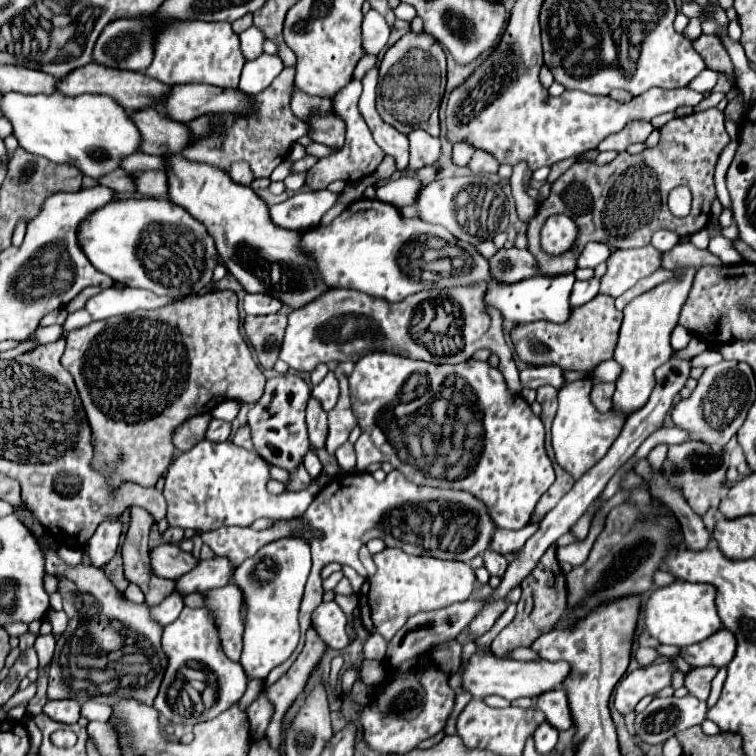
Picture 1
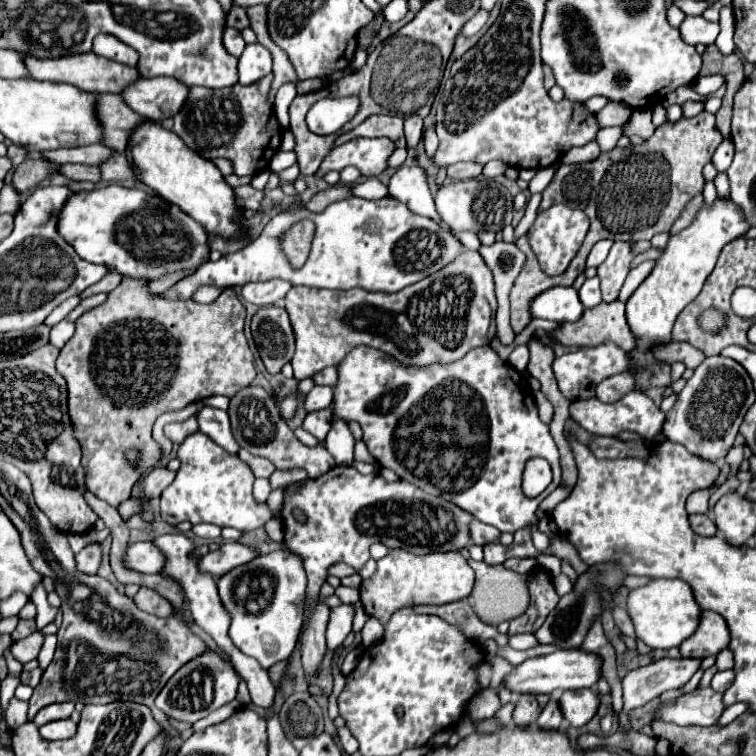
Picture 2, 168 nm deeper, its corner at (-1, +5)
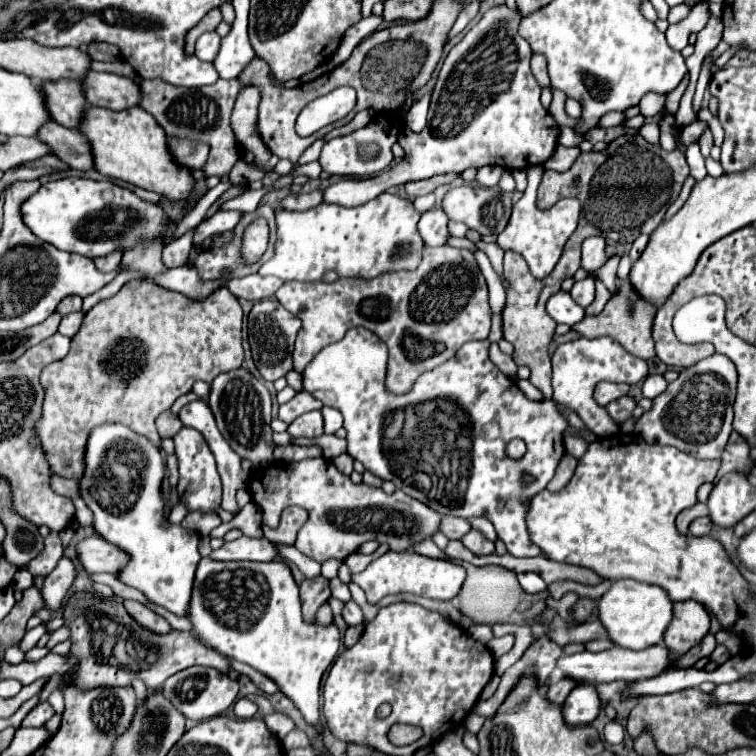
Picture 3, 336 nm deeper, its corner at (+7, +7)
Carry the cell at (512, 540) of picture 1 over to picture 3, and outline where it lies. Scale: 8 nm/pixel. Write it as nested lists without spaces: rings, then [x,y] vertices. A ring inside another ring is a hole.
[[[441,517],[441,523],[439,523],[439,531],[447,539],[461,539],[469,529],[471,525],[461,517]]]

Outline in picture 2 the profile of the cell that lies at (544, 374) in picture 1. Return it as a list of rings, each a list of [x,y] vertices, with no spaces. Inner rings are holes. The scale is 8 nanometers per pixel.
[[[603,343],[599,347],[585,347],[585,349],[577,349],[573,353],[565,353],[561,357],[557,357],[551,367],[553,367],[553,373],[555,373],[555,379],[559,383],[561,393],[569,401],[577,401],[577,399],[593,397],[595,395],[595,387],[603,379],[613,377],[613,375],[623,373],[623,371],[629,371],[629,361],[625,357],[625,351],[621,351],[617,345],[611,345],[611,343],[605,345]]]

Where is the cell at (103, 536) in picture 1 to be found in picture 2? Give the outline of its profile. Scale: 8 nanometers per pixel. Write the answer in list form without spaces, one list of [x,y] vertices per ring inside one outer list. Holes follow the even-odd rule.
[[[99,543],[87,545],[81,553],[75,555],[75,559],[77,559],[77,569],[79,569],[81,573],[91,573],[91,575],[95,575],[97,569],[99,569],[99,565],[101,565],[101,555],[103,555],[103,549],[101,549]]]

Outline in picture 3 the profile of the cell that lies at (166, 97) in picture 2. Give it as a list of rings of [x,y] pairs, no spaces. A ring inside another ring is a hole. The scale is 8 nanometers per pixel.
[[[89,71],[87,77],[79,81],[83,95],[89,105],[121,111],[135,107],[141,99],[141,89],[129,79],[115,73]]]

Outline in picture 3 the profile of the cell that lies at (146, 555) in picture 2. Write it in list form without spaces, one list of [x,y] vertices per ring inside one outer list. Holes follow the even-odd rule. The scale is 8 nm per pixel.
[[[89,537],[77,543],[77,559],[87,573],[119,573],[127,563],[127,553],[105,543],[99,537]]]

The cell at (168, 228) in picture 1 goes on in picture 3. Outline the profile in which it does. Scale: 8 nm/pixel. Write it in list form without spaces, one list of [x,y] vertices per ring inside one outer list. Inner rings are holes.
[[[65,177],[43,183],[31,199],[25,199],[21,215],[23,223],[41,241],[89,259],[105,257],[119,247],[127,251],[139,239],[155,239],[163,235],[165,241],[175,229],[175,221],[171,221],[159,205],[139,199],[129,189],[111,181],[93,181],[83,177]]]

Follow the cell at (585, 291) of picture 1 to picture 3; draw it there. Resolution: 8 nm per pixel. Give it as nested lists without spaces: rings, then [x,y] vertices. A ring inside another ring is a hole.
[[[585,277],[577,281],[569,293],[581,307],[587,307],[595,299],[595,281],[591,277]]]

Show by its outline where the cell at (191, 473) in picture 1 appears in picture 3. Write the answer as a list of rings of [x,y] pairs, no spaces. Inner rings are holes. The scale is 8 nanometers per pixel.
[[[181,427],[175,435],[173,435],[173,443],[175,443],[175,453],[179,459],[179,485],[177,485],[177,493],[181,497],[181,501],[191,509],[203,509],[203,511],[217,511],[217,507],[221,505],[221,479],[215,467],[215,457],[211,455],[211,449],[207,447],[207,441],[203,439],[203,435],[199,435],[199,431],[191,429],[191,427]]]

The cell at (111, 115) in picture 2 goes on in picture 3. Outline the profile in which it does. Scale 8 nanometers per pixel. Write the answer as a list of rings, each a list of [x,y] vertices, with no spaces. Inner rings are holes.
[[[57,79],[41,83],[43,95],[47,95],[47,109],[51,111],[51,120],[66,127],[77,128],[83,111],[89,107],[85,95],[77,81]]]

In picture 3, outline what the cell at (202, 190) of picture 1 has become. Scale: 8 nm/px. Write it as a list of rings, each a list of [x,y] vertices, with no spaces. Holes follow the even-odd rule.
[[[89,107],[87,115],[83,115],[83,135],[87,135],[87,141],[91,143],[91,151],[95,153],[95,171],[101,175],[155,191],[167,199],[185,201],[189,197],[193,189],[189,169],[179,167],[171,159],[165,131],[141,107],[129,107],[127,111]]]

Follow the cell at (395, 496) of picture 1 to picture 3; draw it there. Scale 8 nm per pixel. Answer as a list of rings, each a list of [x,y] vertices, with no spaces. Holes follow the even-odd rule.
[[[325,457],[273,463],[269,467],[257,469],[251,475],[247,489],[261,507],[261,523],[271,529],[279,525],[279,517],[285,507],[297,505],[309,513],[307,521],[299,529],[295,547],[319,563],[327,559],[345,561],[359,549],[361,543],[371,539],[387,543],[393,551],[407,551],[413,543],[429,539],[439,529],[441,519],[431,507],[405,495],[403,491],[387,495],[383,489],[375,489],[365,483],[351,483],[351,479]],[[253,479],[257,479],[255,487]]]

